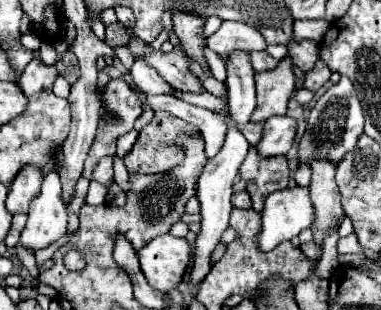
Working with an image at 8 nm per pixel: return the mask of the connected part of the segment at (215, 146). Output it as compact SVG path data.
M148 95L146 105L154 111L158 111L158 109L168 111L174 117L180 117L180 119L188 121L190 125L198 127L198 131L202 131L202 135L204 135L208 157L214 157L222 149L222 141L224 141L226 129L228 129L222 113L212 113L204 107L190 105L172 95Z

